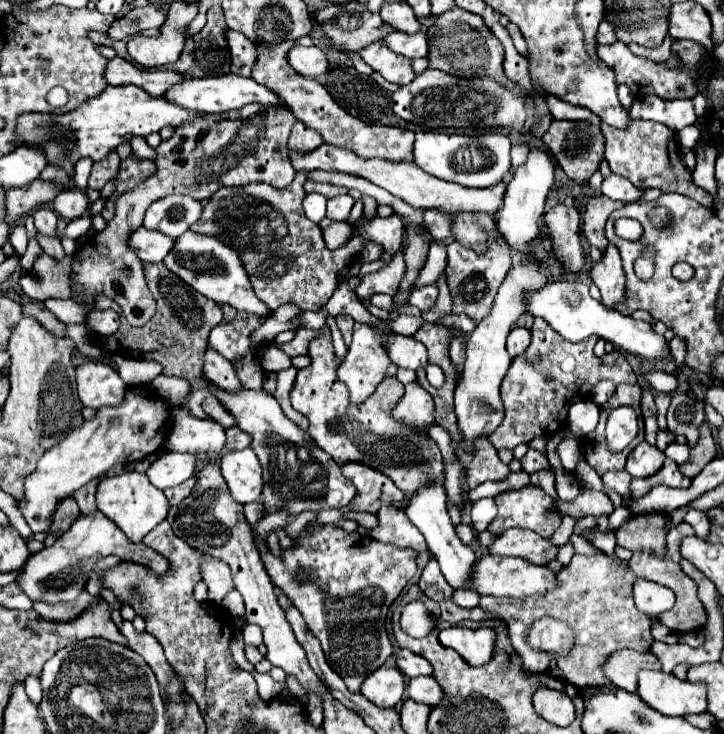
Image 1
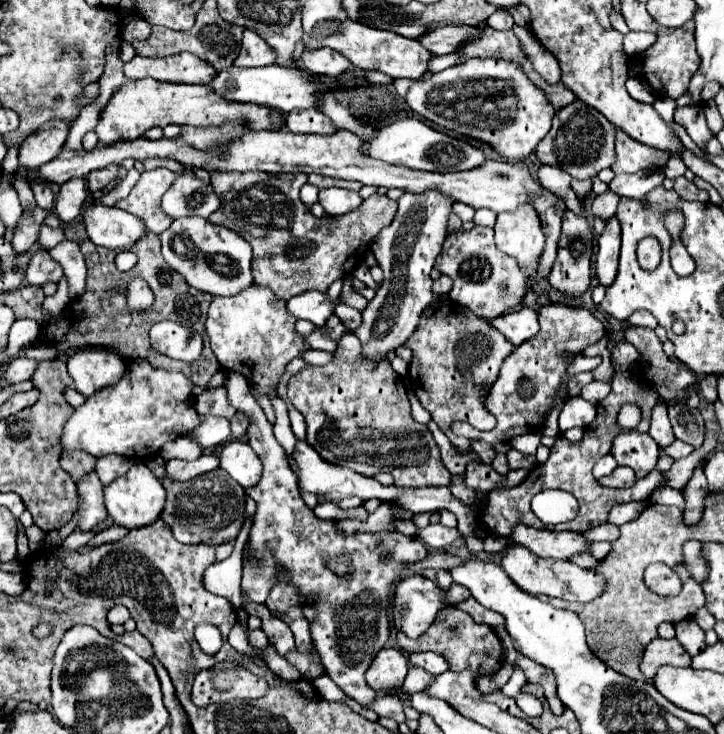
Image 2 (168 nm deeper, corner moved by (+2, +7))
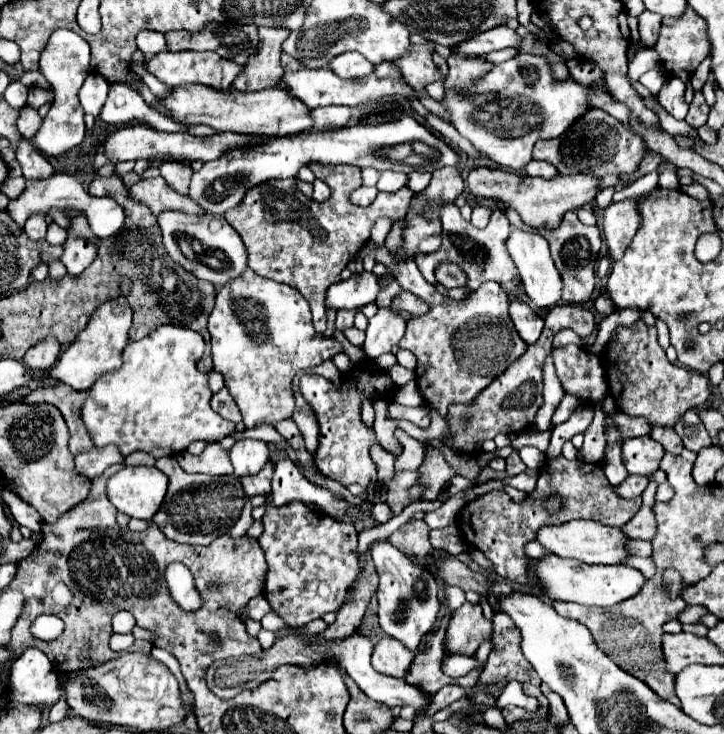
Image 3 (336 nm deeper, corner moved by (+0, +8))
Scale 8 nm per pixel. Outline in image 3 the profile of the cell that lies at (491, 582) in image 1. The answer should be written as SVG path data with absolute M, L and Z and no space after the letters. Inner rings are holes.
M547 555L535 563L535 577L539 579L539 583L549 593L551 599L597 607L611 607L615 603L631 599L635 593L641 591L645 583L643 573L629 565L587 565L557 555Z

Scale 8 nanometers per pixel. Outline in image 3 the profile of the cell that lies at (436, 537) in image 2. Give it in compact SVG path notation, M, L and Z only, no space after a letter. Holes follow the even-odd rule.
M531 541L531 543L527 543L525 545L525 553L527 553L527 557L529 559L541 559L543 555L549 555L549 551L545 551L545 547L541 545L541 543L537 543L537 541Z

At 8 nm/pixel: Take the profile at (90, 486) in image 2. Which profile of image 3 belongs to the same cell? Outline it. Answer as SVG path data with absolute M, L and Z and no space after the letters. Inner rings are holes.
M107 445L107 447L93 447L91 451L83 451L75 455L75 465L77 471L87 477L89 481L93 481L95 477L99 477L107 467L121 463L123 455L119 451L119 447L115 445Z

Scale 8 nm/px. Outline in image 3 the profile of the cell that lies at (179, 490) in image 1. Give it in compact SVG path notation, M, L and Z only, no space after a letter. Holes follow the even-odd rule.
M209 443L201 455L179 453L177 463L187 473L207 473L207 475L233 475L229 451L219 443Z

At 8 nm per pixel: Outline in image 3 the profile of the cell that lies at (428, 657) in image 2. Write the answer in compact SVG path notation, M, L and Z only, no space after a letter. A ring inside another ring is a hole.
M447 655L443 659L443 673L449 675L449 677L463 677L467 673L471 673L473 669L483 669L485 663L479 663L477 659L473 657L467 657L467 655Z

